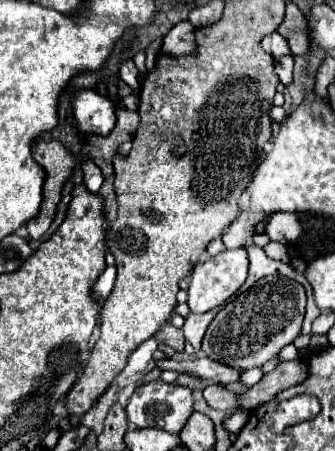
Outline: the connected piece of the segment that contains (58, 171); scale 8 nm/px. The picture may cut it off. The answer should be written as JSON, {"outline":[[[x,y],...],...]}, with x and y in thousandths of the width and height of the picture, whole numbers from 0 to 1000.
{"outline":[[[104,310],[99,350],[134,377],[134,412],[122,466],[81,492],[81,510],[99,532],[116,532],[158,492],[164,461],[182,443],[182,417],[224,373],[224,346],[206,341],[170,310]]]}

